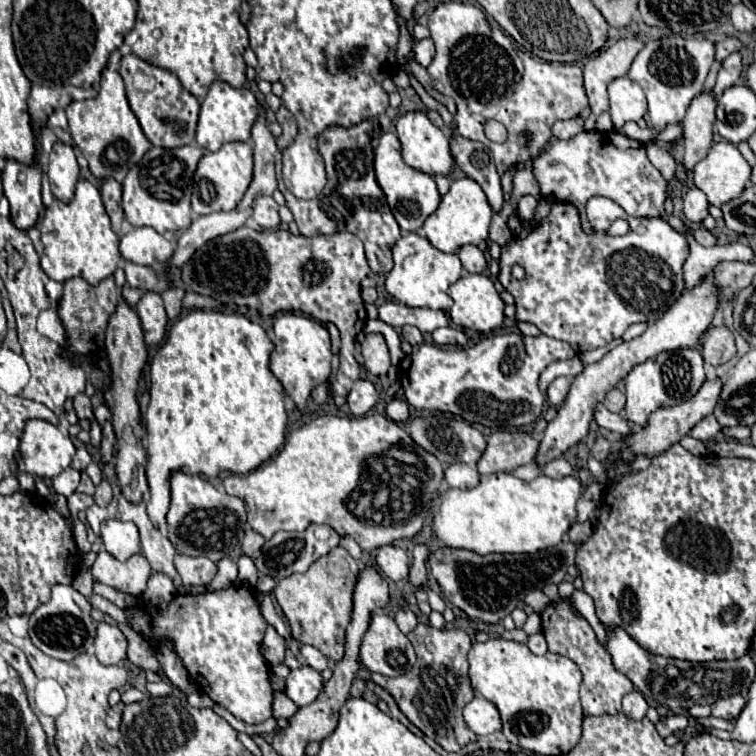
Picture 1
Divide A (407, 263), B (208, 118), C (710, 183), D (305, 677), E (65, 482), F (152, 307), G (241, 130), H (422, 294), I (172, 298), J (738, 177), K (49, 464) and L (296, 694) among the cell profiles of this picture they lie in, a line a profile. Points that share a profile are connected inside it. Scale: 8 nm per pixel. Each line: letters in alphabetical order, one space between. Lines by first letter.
A H
B G
C J
D L
E
F
I
K

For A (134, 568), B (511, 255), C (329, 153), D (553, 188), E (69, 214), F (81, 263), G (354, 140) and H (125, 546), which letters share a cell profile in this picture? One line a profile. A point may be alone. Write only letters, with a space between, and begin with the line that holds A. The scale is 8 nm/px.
A
B
C G
D
E F
H

